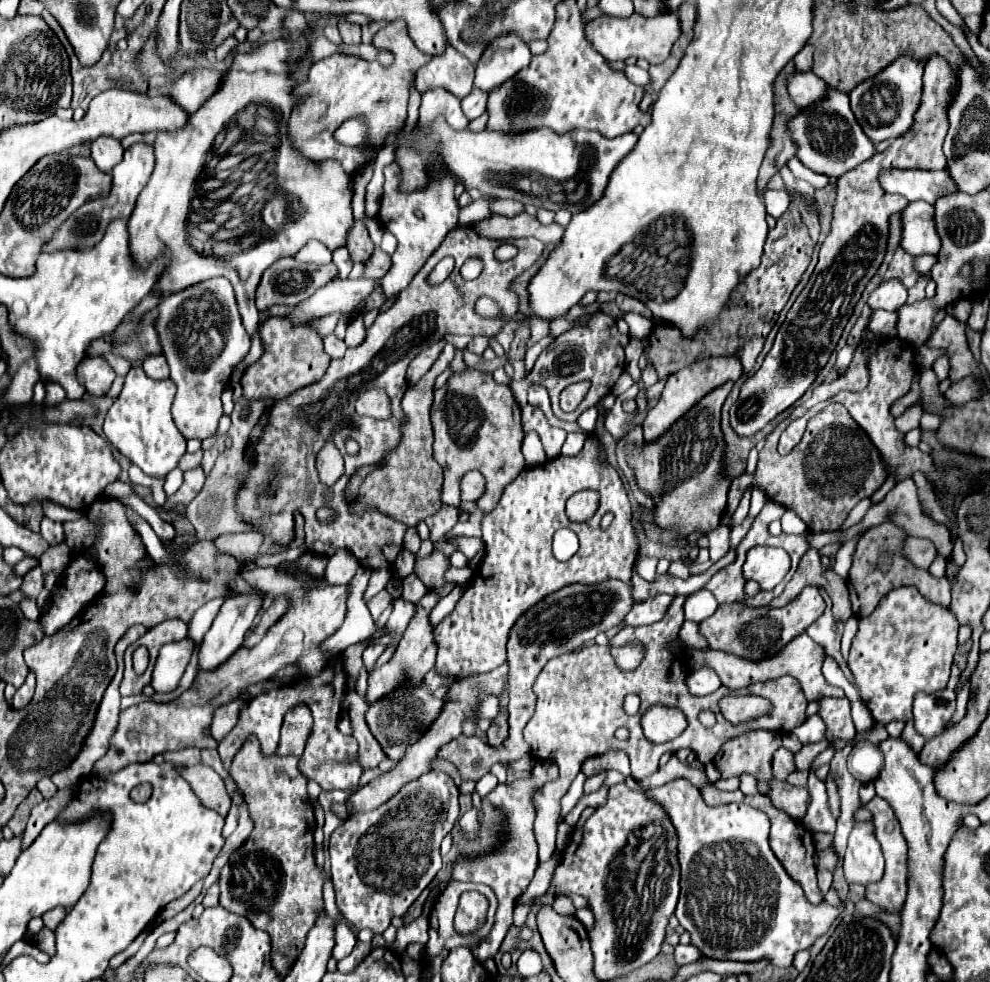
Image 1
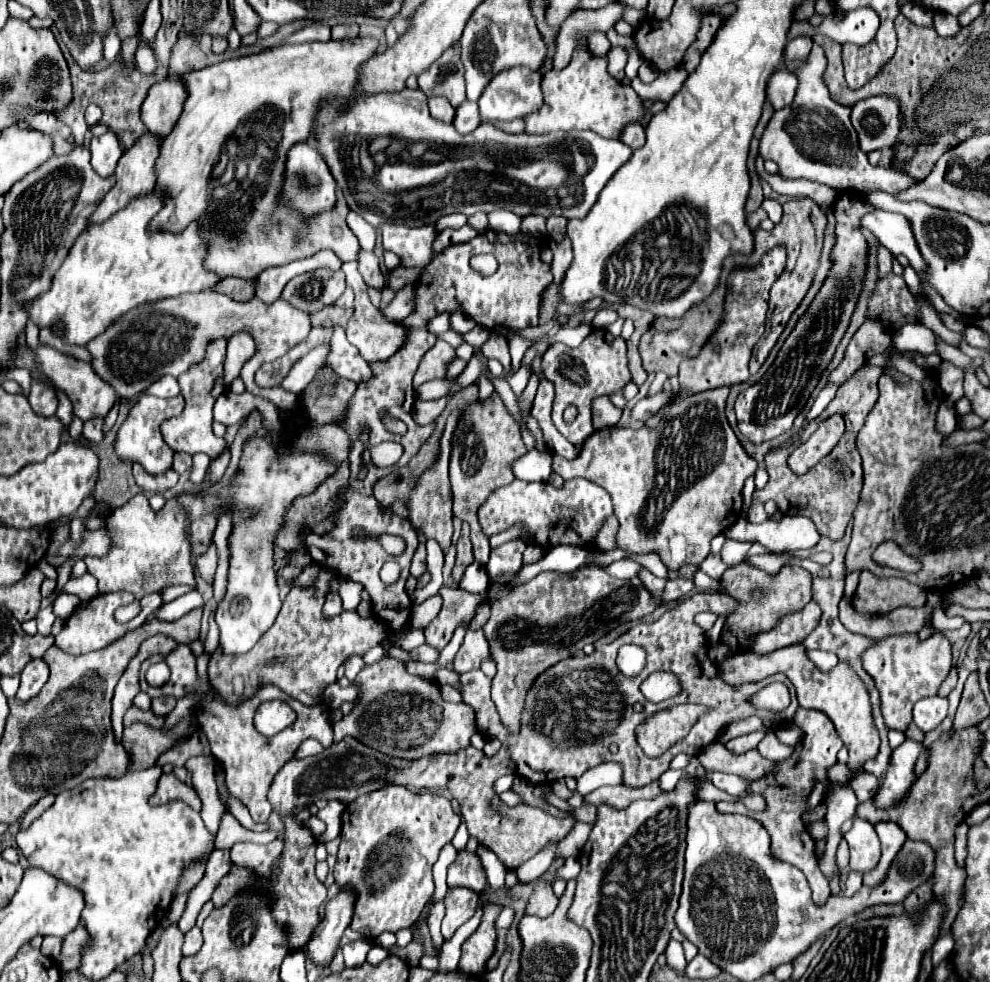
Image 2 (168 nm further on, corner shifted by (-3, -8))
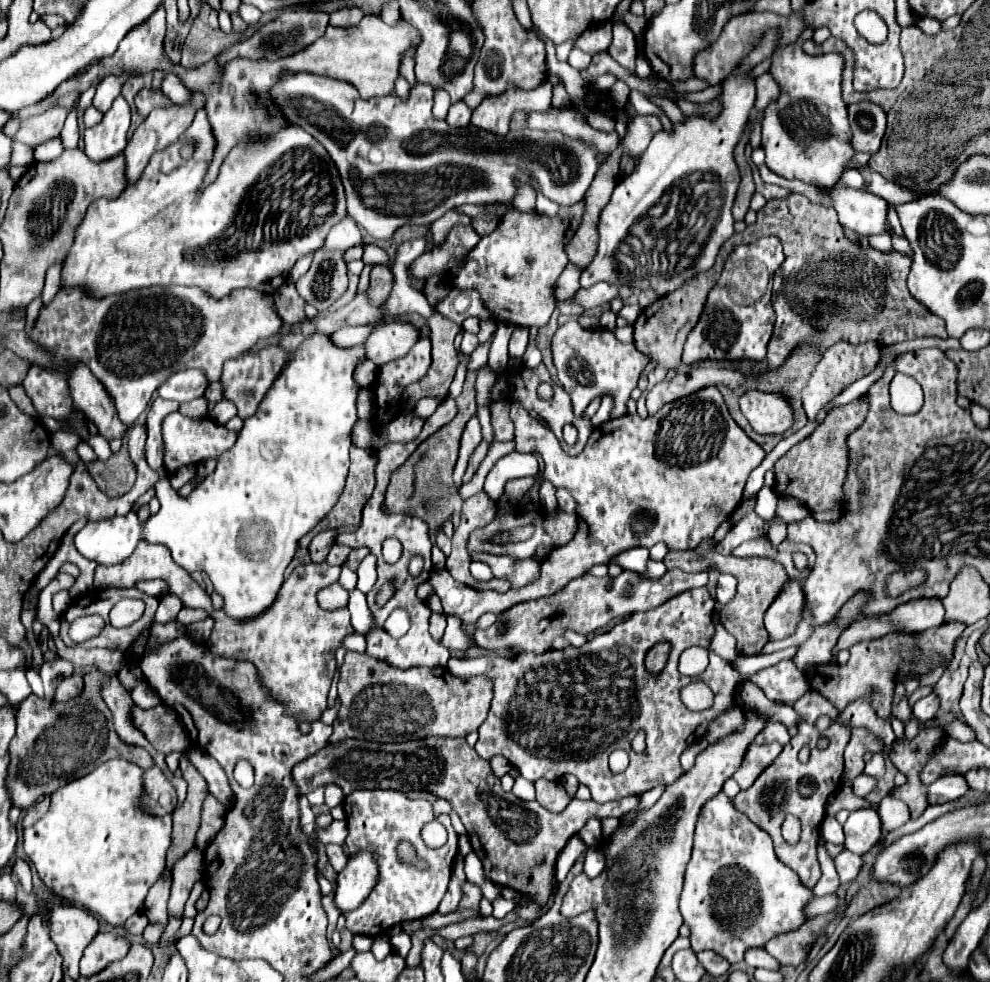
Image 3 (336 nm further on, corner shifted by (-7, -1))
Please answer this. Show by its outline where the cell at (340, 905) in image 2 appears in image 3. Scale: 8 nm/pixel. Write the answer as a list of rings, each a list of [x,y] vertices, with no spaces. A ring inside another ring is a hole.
[[[370,852],[352,854],[346,868],[338,874],[338,888],[334,894],[336,906],[346,912],[360,906],[378,882],[378,864]]]

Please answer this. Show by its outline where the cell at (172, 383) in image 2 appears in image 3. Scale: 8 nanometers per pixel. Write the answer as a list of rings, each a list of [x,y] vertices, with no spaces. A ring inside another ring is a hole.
[[[182,370],[172,374],[160,388],[158,396],[176,402],[190,402],[204,394],[208,386],[208,378],[202,370]]]

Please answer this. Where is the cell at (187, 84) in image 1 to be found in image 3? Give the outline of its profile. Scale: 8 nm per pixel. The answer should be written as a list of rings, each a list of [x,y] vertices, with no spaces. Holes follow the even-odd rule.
[[[142,88],[142,90],[136,94],[134,102],[136,102],[138,114],[142,114],[144,118],[146,118],[154,108],[158,108],[158,106],[170,106],[170,104],[172,104],[162,92],[152,92],[152,90],[148,90],[148,88]]]

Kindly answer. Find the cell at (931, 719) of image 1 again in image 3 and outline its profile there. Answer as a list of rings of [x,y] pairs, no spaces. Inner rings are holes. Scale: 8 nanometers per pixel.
[[[932,692],[930,696],[918,700],[914,706],[912,706],[912,716],[920,722],[928,722],[928,720],[934,720],[936,718],[936,712],[938,712],[938,696]]]

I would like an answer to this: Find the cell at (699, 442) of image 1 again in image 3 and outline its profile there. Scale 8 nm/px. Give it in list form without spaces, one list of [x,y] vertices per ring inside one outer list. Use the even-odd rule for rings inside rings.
[[[714,386],[678,398],[676,402],[668,402],[658,410],[658,414],[652,414],[644,420],[638,414],[626,414],[596,426],[584,452],[578,456],[564,454],[552,430],[530,418],[530,414],[520,404],[512,404],[510,416],[516,426],[516,450],[524,454],[538,454],[544,460],[542,478],[552,482],[556,488],[570,490],[576,502],[578,532],[566,546],[556,548],[548,560],[542,562],[540,578],[520,590],[508,590],[504,594],[494,590],[474,590],[470,586],[458,584],[446,570],[434,570],[430,584],[434,586],[436,596],[442,600],[444,614],[456,614],[466,624],[474,624],[484,612],[498,616],[502,610],[510,610],[510,606],[516,606],[518,602],[556,594],[570,580],[580,578],[590,566],[604,564],[618,552],[634,546],[652,548],[656,542],[664,542],[670,550],[696,548],[702,540],[712,538],[720,522],[736,510],[736,506],[742,502],[742,490],[750,472],[758,468],[766,456],[764,450],[754,440],[750,440],[746,432],[732,420],[722,394]]]

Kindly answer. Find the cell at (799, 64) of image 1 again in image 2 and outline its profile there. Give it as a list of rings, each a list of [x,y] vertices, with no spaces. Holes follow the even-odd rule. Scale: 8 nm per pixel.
[[[800,35],[788,42],[785,51],[785,64],[792,73],[798,65],[802,65],[811,52],[812,38],[808,35]]]

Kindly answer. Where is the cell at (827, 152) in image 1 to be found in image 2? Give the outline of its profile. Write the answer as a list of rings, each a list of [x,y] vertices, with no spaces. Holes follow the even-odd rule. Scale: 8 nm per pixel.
[[[814,43],[812,53],[804,67],[796,71],[798,91],[790,107],[776,111],[760,139],[760,155],[778,163],[780,173],[788,179],[810,179],[816,183],[830,185],[842,191],[884,191],[898,193],[898,189],[910,189],[918,181],[906,171],[892,165],[870,165],[868,155],[862,153],[858,145],[858,135],[850,123],[850,107],[838,105],[824,81],[822,73],[826,69],[826,55],[822,45]]]

